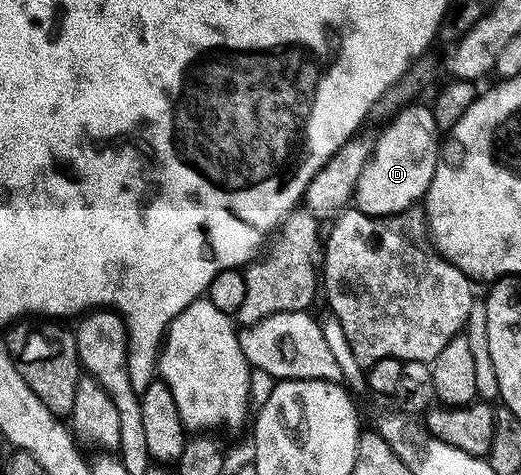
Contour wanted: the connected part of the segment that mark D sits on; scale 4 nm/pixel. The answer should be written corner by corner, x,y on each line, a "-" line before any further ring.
414,103
400,110
374,142
371,156
358,175
353,196
356,208
366,215
395,215
418,204
427,194
439,160
441,132
431,107
421,104

